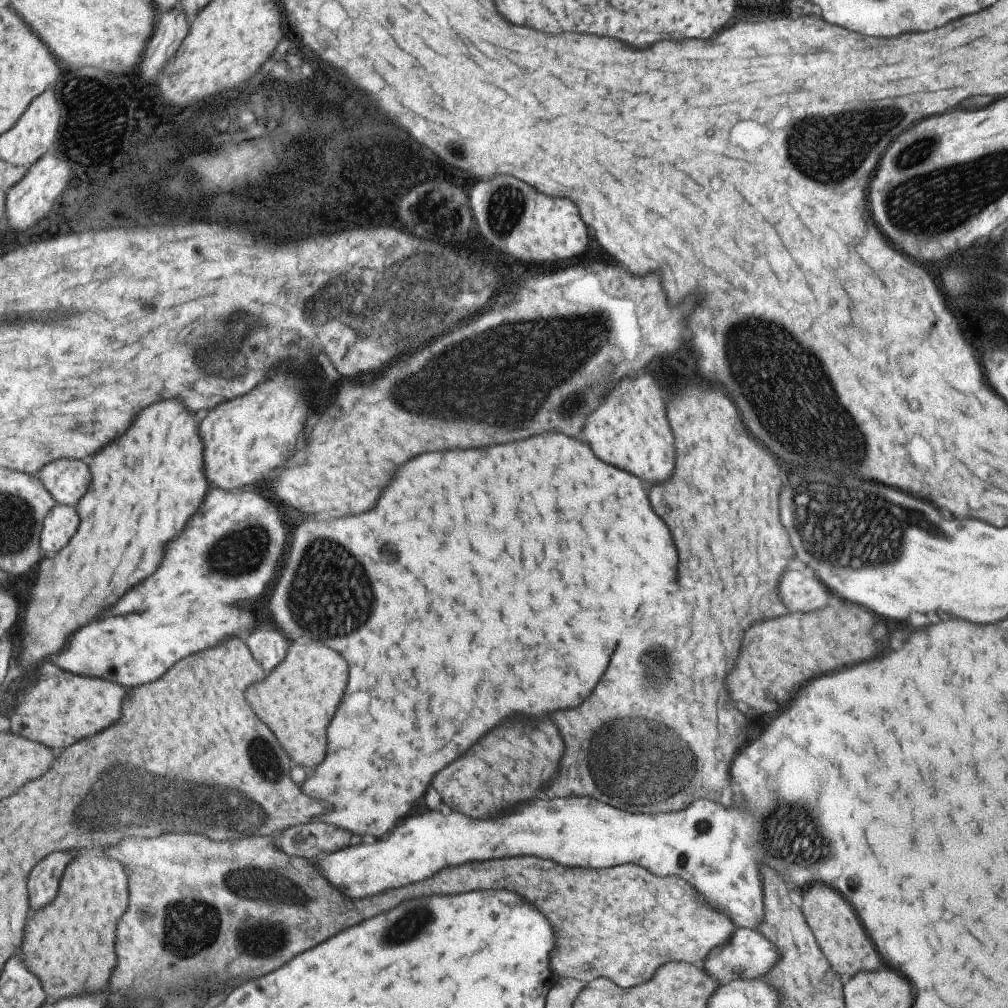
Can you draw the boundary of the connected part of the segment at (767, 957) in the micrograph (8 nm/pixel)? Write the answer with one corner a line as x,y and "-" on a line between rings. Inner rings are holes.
737,928
733,940
723,948
713,950
705,958
703,966
699,966
699,968
703,968
713,978
719,978
721,984
729,984
731,980
761,980
763,976
767,976
767,972
775,964
781,962
781,958
783,958
783,952
771,940
767,940
761,932
747,930
747,928

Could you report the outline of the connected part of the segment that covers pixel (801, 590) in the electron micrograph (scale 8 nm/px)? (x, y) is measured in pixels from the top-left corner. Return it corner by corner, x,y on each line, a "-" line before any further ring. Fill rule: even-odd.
783,572
777,594
789,612
809,612
827,604
829,590
809,572

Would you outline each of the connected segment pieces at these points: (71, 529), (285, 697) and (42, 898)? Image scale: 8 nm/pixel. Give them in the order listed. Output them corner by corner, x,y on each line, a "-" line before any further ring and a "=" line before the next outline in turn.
55,506
51,514
47,514
45,530
43,530
43,550
45,552
59,552
63,550
71,538
77,534
81,526
81,518
75,508
71,506
=
293,640
287,660
271,672
265,684
251,686
247,698
251,698
251,706
255,706
261,718
275,730
275,736
291,760
311,772
311,768
317,768
327,756
327,728
335,718
347,682
349,666
339,652
313,640
=
55,852
49,858
45,858
43,862
39,862
39,866
35,866
35,870
31,872
31,882
29,882
29,892
31,892
31,908
43,910
45,906
49,906
57,894
59,894
59,882
63,878
65,866
73,860
73,854
69,852

